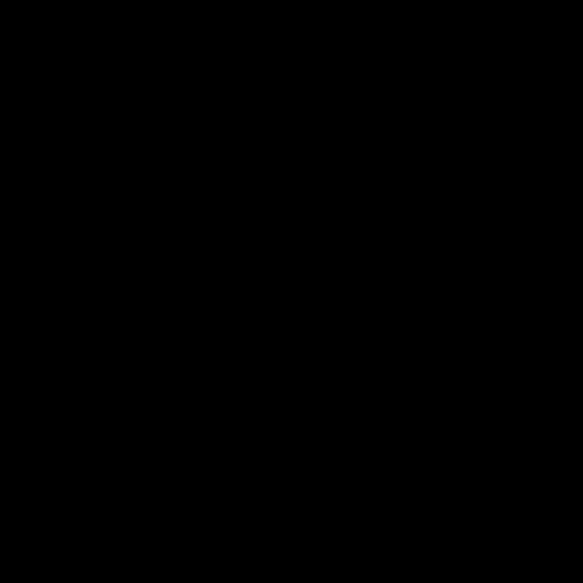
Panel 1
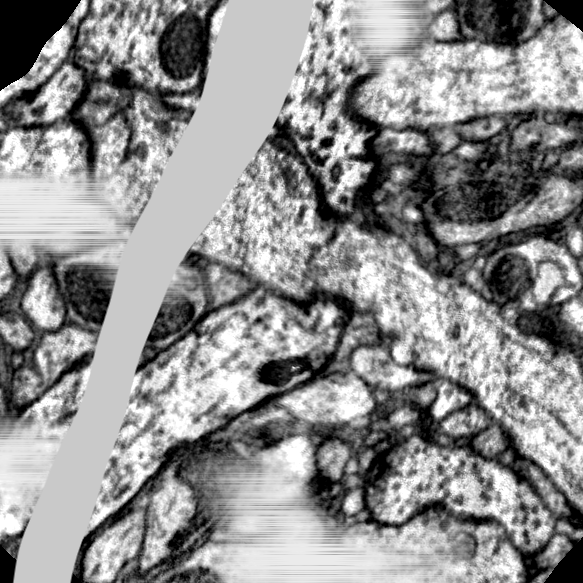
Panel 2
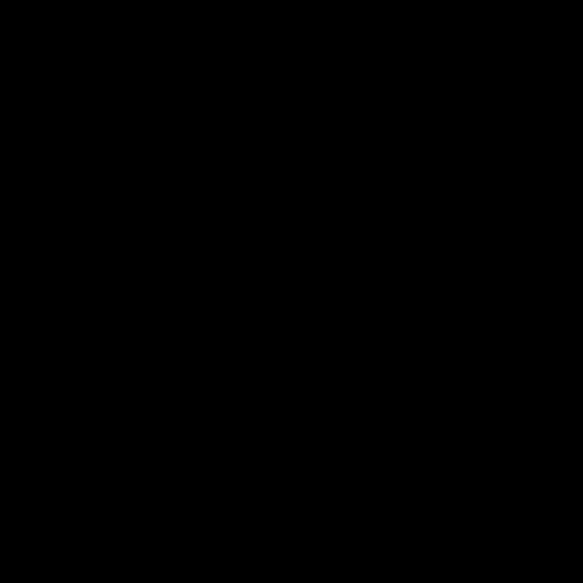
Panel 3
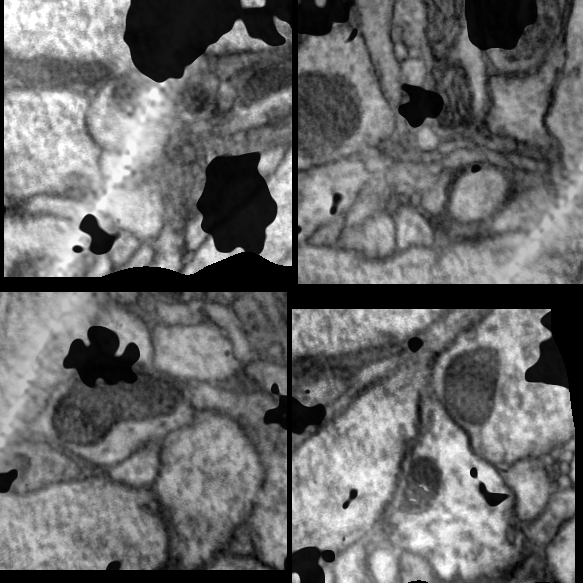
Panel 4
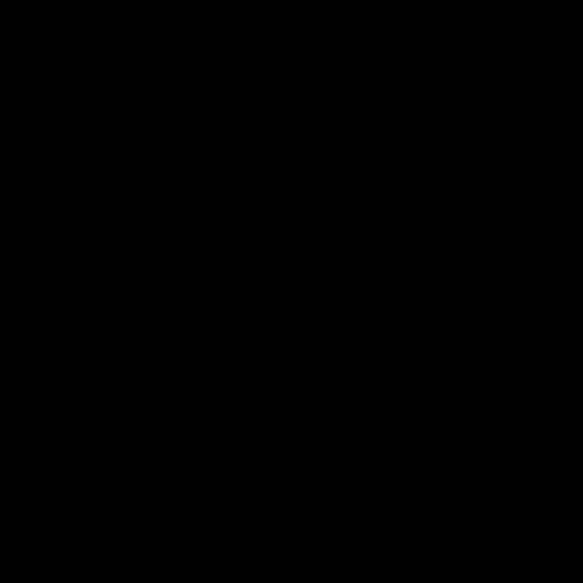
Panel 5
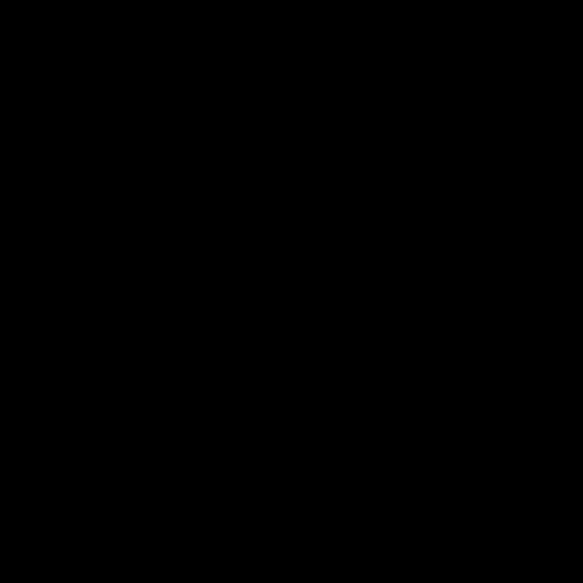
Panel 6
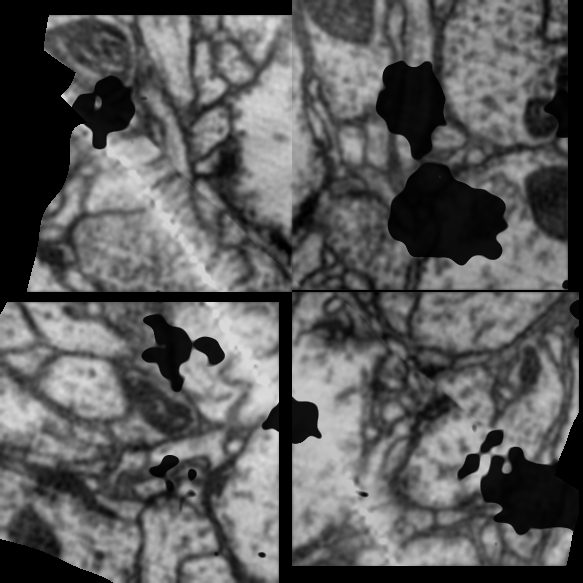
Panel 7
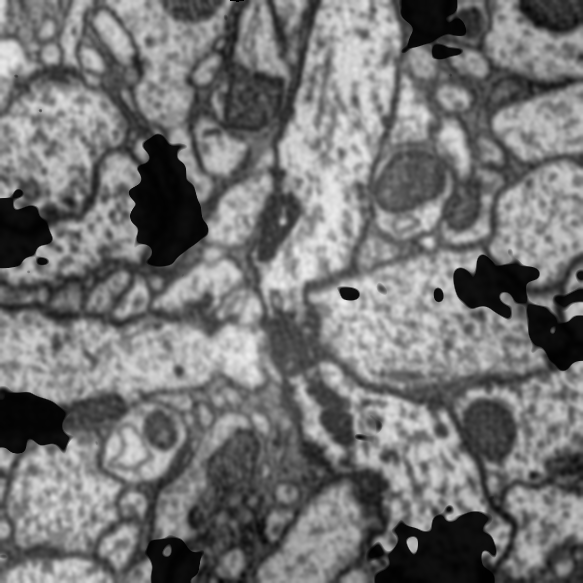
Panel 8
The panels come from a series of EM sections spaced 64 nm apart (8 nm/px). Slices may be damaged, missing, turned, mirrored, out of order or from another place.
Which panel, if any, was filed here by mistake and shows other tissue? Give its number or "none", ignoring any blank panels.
7

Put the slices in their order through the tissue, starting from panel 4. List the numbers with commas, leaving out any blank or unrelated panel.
4, 2, 8

